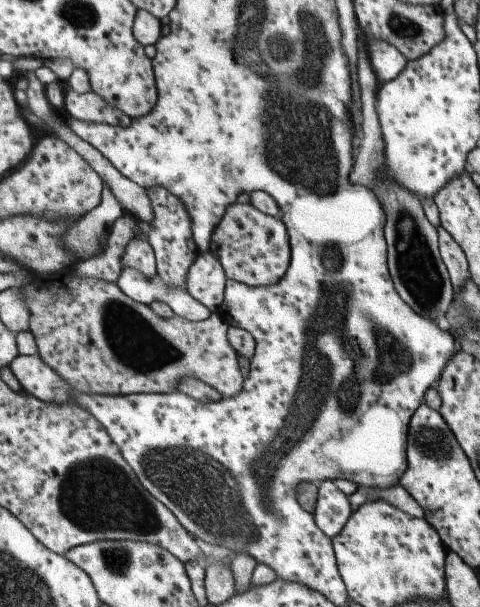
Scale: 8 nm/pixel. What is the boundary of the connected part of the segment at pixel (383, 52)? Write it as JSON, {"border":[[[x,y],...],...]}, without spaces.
{"border":[[[369,38],[367,40],[369,58],[371,58],[373,70],[375,70],[381,84],[401,76],[401,72],[407,68],[410,60],[407,60],[403,53],[399,52],[399,49],[395,48],[393,44],[389,44],[389,42]]]}

